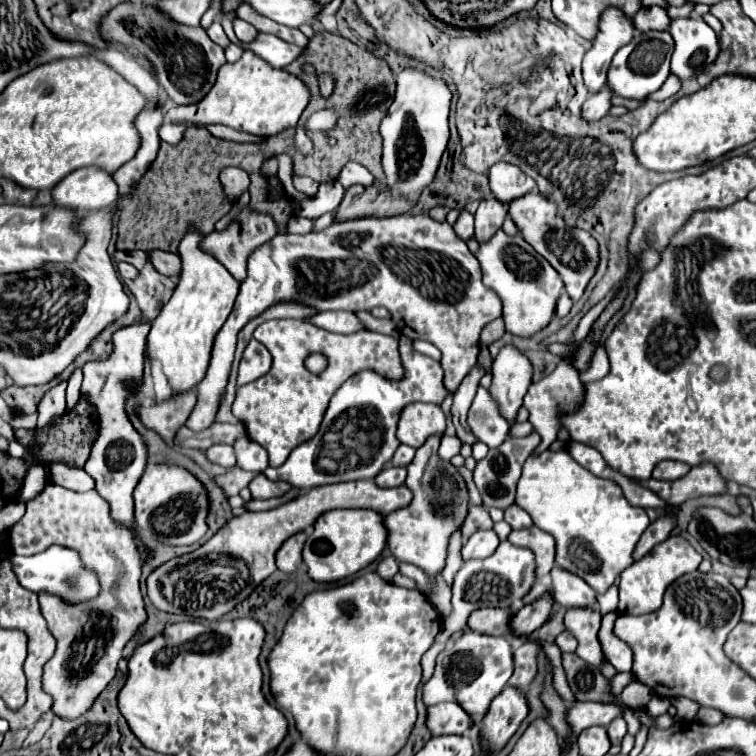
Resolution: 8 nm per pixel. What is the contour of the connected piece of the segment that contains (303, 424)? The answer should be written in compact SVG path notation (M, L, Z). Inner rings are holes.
M278 319L262 323L254 331L254 339L270 349L274 357L272 369L258 381L238 387L232 413L250 425L250 439L268 451L268 461L272 467L282 465L294 447L308 441L316 433L328 401L352 375L364 369L370 369L386 379L400 379L404 375L398 339L368 329L360 329L350 335L338 335L314 327L308 321ZM310 353L322 353L328 359L326 369L318 375L310 373L304 365Z

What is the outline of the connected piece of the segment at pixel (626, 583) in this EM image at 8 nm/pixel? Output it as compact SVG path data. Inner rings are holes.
M682 535L668 537L666 541L662 541L660 545L656 545L656 549L652 549L652 553L648 553L646 557L642 557L634 565L630 565L620 575L620 583L618 583L618 589L620 589L620 607L618 607L618 613L642 615L642 613L652 613L652 611L660 609L666 587L674 579L678 579L680 575L684 575L688 571L696 571L698 565L700 565L700 561L702 561L702 557L688 543L688 539L684 539Z

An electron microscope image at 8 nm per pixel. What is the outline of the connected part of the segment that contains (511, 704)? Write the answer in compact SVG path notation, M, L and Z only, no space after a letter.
M506 687L498 697L494 697L486 717L478 723L484 725L484 729L480 729L480 733L484 733L484 745L488 745L492 753L500 751L518 731L528 711L524 693L520 689Z

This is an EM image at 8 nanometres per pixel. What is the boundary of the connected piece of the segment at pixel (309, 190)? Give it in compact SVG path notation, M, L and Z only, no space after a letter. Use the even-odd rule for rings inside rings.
M294 175L294 177L292 177L292 183L294 183L296 191L302 191L304 195L312 195L312 193L316 193L316 189L318 189L318 183L316 183L316 181L312 181L310 177Z

